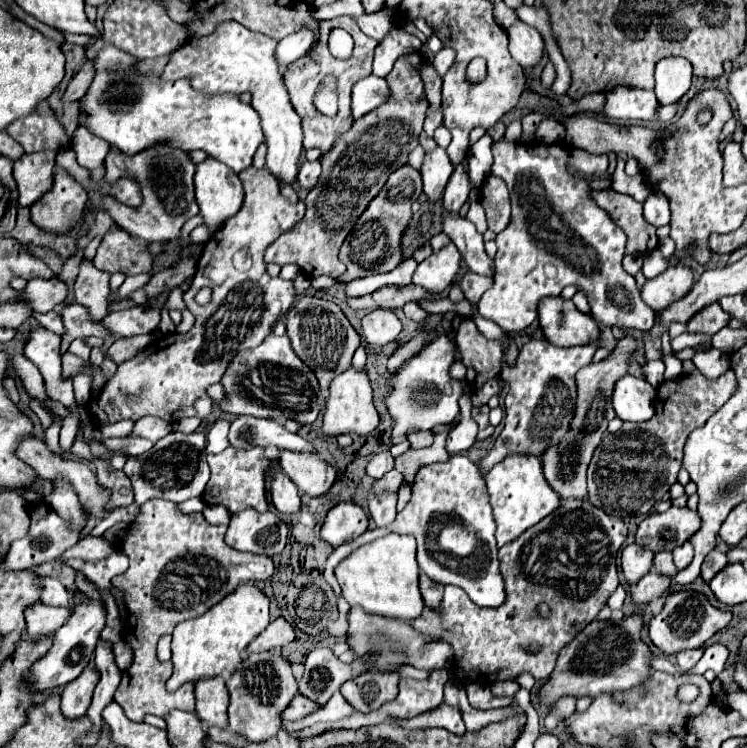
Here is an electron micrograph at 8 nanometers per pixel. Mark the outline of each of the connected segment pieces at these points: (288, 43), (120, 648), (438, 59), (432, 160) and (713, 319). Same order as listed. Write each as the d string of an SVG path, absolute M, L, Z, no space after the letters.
M302 29L296 35L284 37L284 43L276 45L276 63L282 69L286 69L288 63L294 63L308 53L308 49L312 47L312 41L314 41L314 35L308 29Z
M125 641L114 643L112 649L116 665L118 665L120 670L126 671L132 665L134 658L133 650Z
M440 49L434 57L434 69L438 71L440 77L446 75L446 71L452 67L454 63L454 51L452 49Z
M438 147L438 149L426 153L420 173L422 173L422 181L424 181L424 193L432 205L442 199L444 187L452 175L452 171L454 171L454 165L450 163L446 149Z
M710 303L704 307L704 311L698 311L690 321L688 321L688 331L692 333L704 333L704 335L714 335L728 323L730 315L724 313L720 303Z

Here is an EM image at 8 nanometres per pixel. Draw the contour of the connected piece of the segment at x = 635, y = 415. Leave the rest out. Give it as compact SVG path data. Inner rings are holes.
M624 375L612 395L614 411L624 421L648 421L654 415L654 399L656 399L656 387L652 387L646 379Z

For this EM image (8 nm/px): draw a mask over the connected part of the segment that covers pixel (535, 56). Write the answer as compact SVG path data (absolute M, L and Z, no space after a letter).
M516 23L508 29L508 37L510 37L510 55L520 67L534 69L542 61L545 44L534 27Z

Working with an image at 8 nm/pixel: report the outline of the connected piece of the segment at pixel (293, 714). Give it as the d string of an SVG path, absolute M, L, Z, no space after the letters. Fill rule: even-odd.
M296 695L292 699L292 703L286 707L286 711L282 713L282 719L286 721L298 721L298 719L304 719L306 715L314 713L316 709L320 709L318 703L312 703L312 699L304 699L304 695Z

